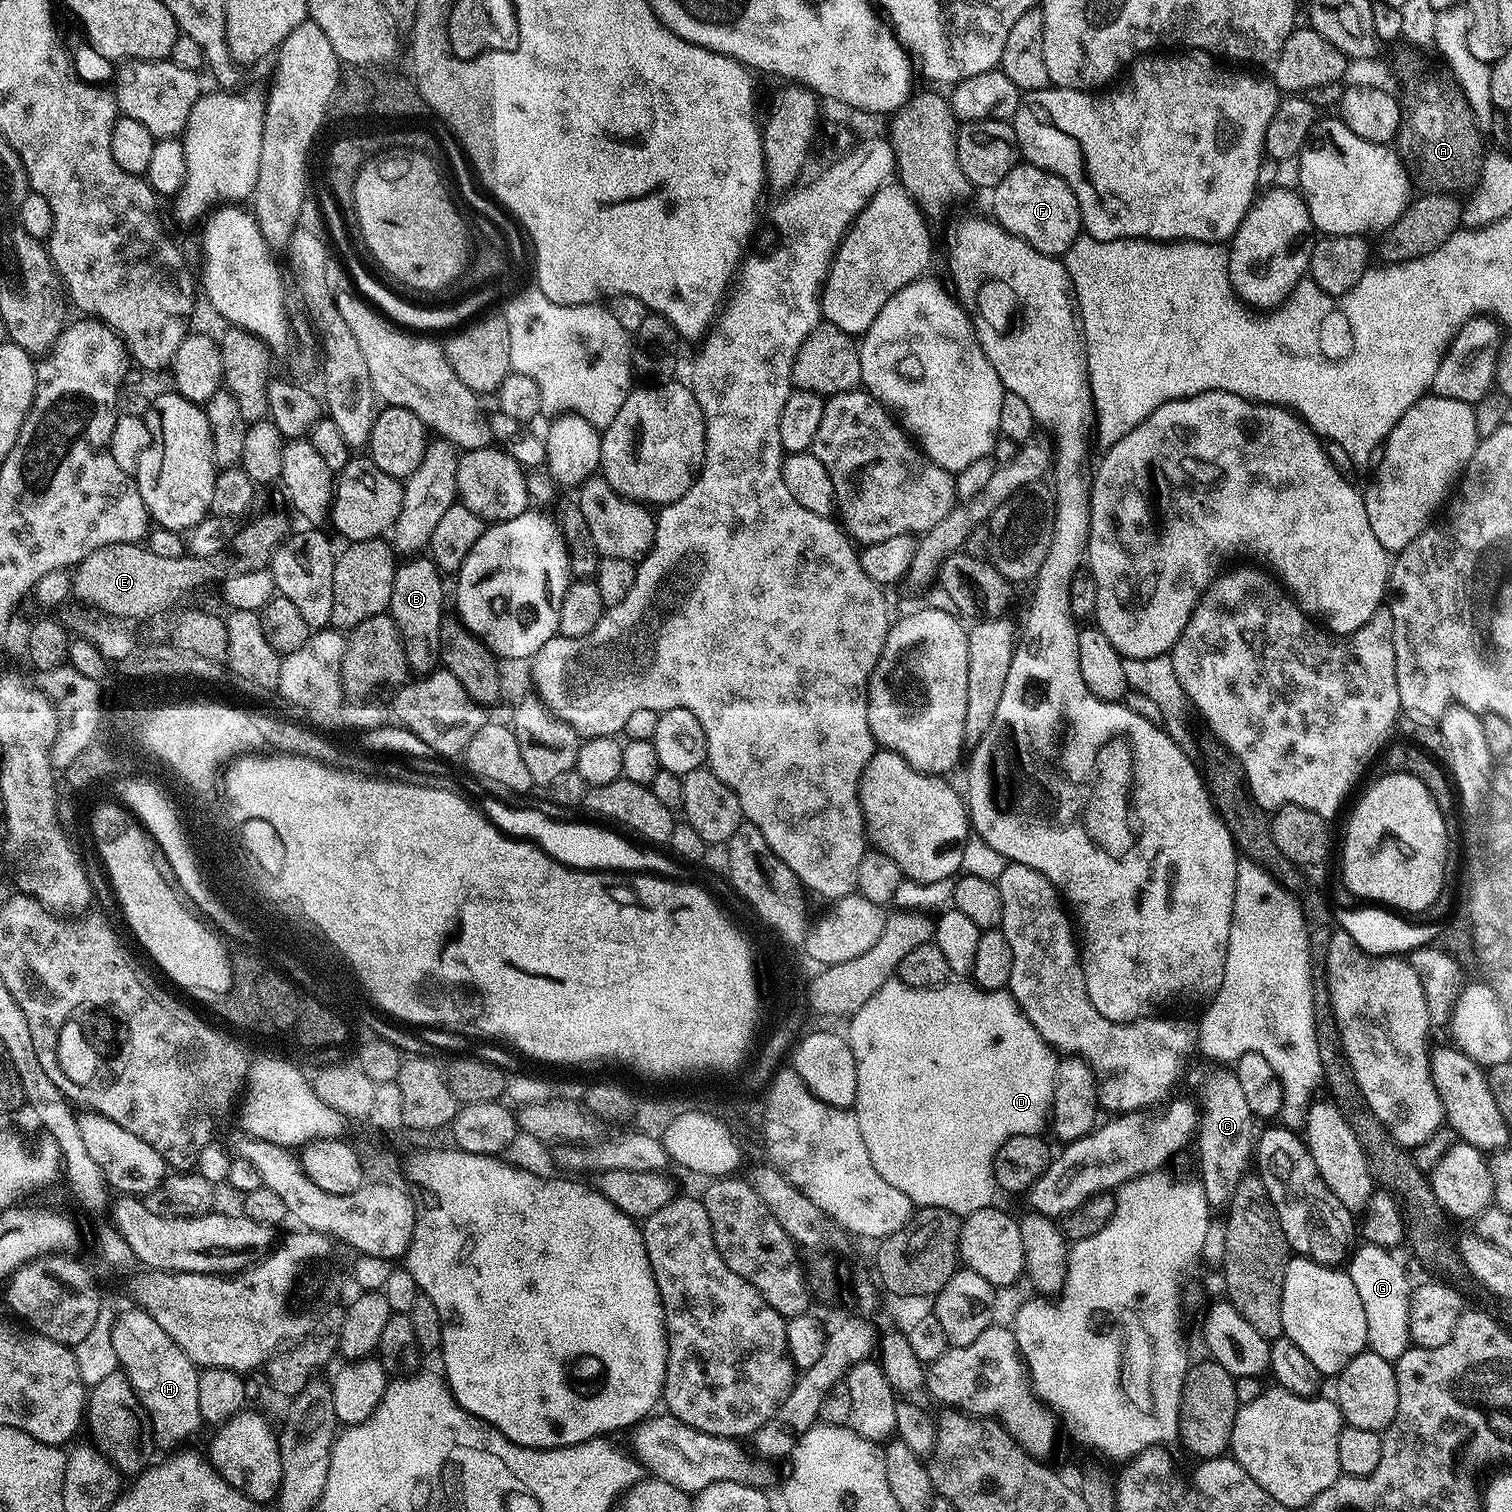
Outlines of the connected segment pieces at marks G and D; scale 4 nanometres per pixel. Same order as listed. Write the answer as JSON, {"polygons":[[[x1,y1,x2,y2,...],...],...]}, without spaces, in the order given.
{"polygons":[[[1361,1243,1351,1253,1346,1264,1350,1282,1358,1289,1362,1310,1366,1310,1366,1334,1368,1348,1382,1358,1395,1362,1410,1346,1408,1338,1408,1298,1410,1283,1404,1268,1395,1260,1393,1253,1377,1244]],[[888,980,850,1017,846,1039,853,1050,854,1062,857,1064,857,1094,854,1105,858,1130,862,1130,862,1142,866,1142,866,1150,870,1150,870,1162,874,1162,874,1170,894,1186,894,1190,902,1190,913,1205,921,1209,940,1207,952,1211,959,1218,974,1214,974,1210,993,1207,995,1196,998,1196,996,1179,994,1178,994,1154,998,1154,998,1146,1006,1142,1006,1138,1014,1138,1014,1134,1030,1134,1039,1136,1050,1124,1052,1099,1054,1098,1054,1082,1056,1081,1056,1065,1058,1053,1052,1045,1046,1043,1042,1034,1022,1014,1018,1002,1007,990,989,990,977,988,972,982,949,982,937,988,911,988,901,980]]]}

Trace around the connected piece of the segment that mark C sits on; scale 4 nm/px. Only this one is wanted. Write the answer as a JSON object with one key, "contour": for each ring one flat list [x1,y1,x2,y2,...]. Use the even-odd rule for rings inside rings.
{"contour":[[1216,1066,1204,1080,1198,1099,1198,1135,1194,1144,1200,1147,1200,1176,1198,1182,1213,1209,1223,1209,1231,1201,1238,1182,1246,1175,1247,1164,1254,1154,1254,1117,1235,1071]]}

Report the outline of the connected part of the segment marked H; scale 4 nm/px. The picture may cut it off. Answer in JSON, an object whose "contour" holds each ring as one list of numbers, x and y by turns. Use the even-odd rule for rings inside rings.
{"contour":[[132,1306,132,1309,129,1310,129,1312,120,1312,119,1315,117,1315,116,1321,114,1322,114,1326,112,1327,112,1337,114,1338,114,1354,118,1354,118,1362,120,1363,119,1369,124,1372,124,1374,128,1377,129,1383,133,1387,133,1389,136,1391,137,1398,140,1400,141,1406,148,1411,148,1414,150,1415,150,1419,152,1419,152,1428,153,1432,155,1434,155,1447,157,1449,162,1450,162,1448,172,1448,175,1449,177,1446,175,1444,180,1444,183,1442,183,1440,188,1440,191,1438,192,1435,195,1434,196,1431,199,1430,199,1428,202,1428,202,1421,200,1418,200,1411,198,1410,198,1378,200,1377,200,1372,198,1371,197,1365,192,1363,192,1359,185,1354,185,1352,182,1350,182,1346,178,1346,178,1342,174,1342,174,1338,170,1338,170,1334,166,1334,166,1330,162,1330,162,1326,158,1326,158,1322,154,1322,154,1318,150,1318,150,1314,146,1314,144,1312,144,1309,139,1306]]}

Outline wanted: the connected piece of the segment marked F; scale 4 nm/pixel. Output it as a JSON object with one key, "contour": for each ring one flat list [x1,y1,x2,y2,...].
{"contour":[[1021,162,1014,170,1010,170,1010,174,1006,174,1006,178,1002,178,1002,182,998,182,996,188,991,189,990,196,992,196,993,212,991,215,995,223,1001,224,1004,231,1022,238,1027,244,1034,246,1034,250,1042,254,1063,257,1064,253,1070,250,1072,243,1082,235,1078,198,1074,198,1074,190,1070,190,1070,186,1066,186,1066,182,1052,172]]}

